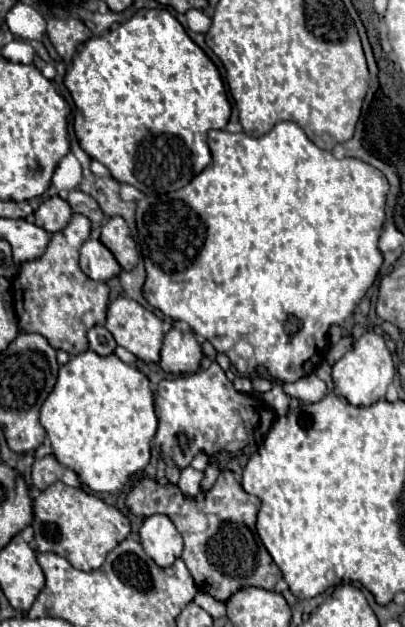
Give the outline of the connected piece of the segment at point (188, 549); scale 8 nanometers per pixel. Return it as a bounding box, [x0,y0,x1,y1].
[127,471,281,601]

